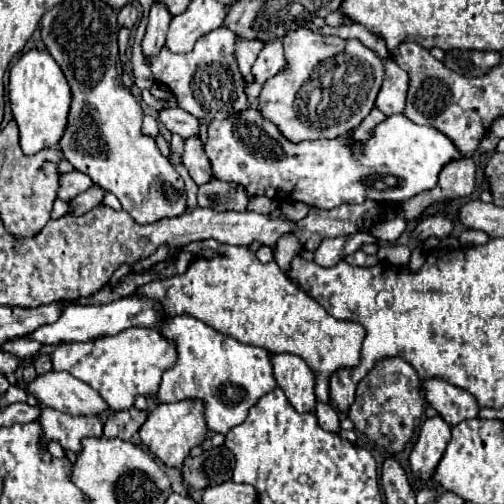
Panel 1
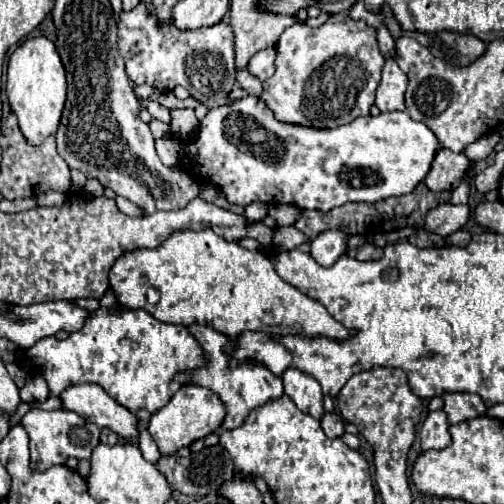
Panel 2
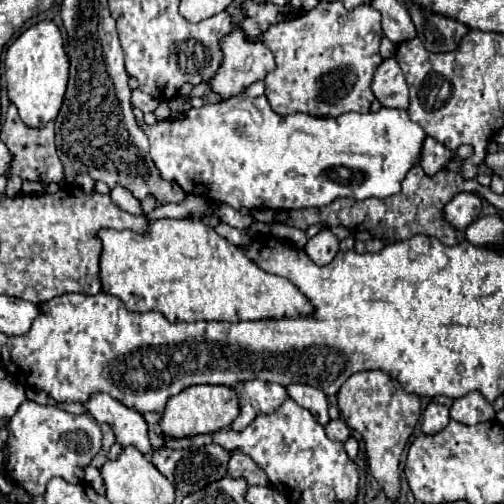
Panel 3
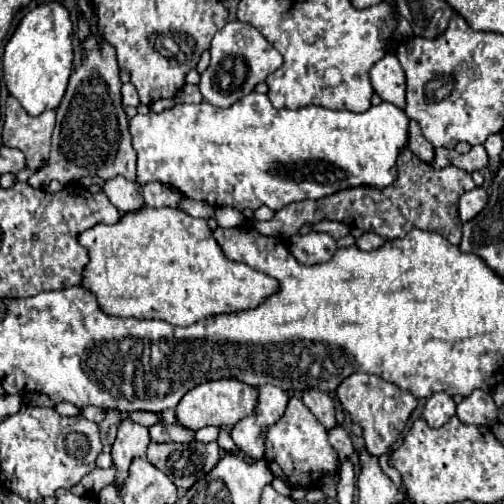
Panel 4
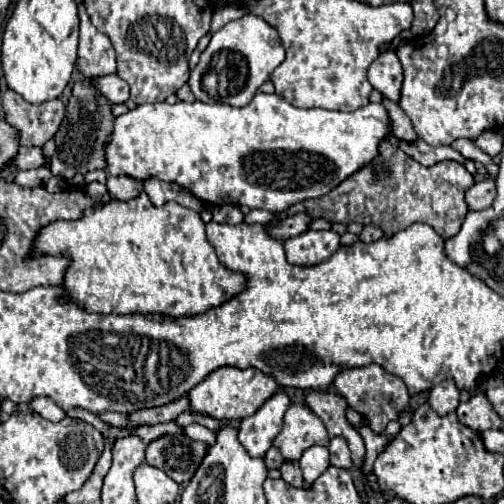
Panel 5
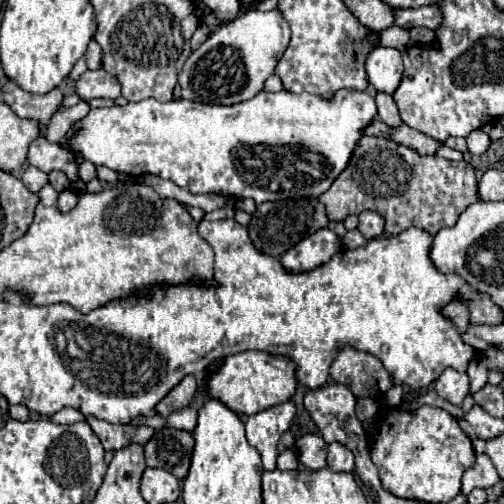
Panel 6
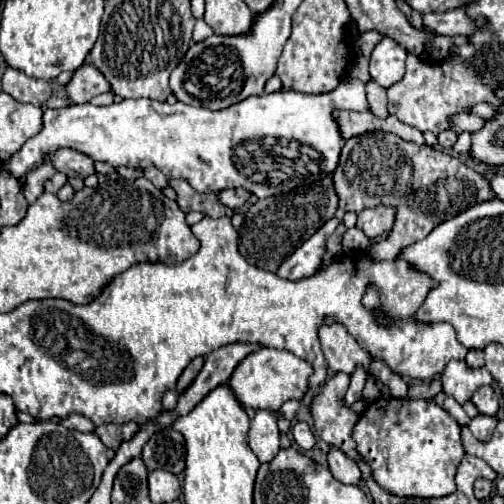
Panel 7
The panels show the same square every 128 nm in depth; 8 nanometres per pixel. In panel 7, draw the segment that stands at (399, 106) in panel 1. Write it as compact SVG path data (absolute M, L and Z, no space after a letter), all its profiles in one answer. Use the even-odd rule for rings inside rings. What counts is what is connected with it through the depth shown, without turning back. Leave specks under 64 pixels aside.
M384 38L370 56L370 76L382 88L390 88L404 76L406 50L392 38Z

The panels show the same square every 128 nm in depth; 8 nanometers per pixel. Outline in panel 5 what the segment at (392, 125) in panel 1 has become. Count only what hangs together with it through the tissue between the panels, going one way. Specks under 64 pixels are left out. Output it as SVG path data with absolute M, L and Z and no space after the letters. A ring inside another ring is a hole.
M256 92L254 98L250 100L250 104L242 106L242 108L234 108L230 104L204 104L200 100L196 100L194 104L188 104L188 102L176 102L176 104L158 102L158 104L142 104L142 106L138 106L134 110L128 110L126 114L116 118L112 144L108 144L108 152L106 152L106 156L108 156L108 168L106 170L112 176L124 174L124 176L130 176L130 178L136 178L136 180L160 178L164 182L178 182L192 196L196 196L202 202L210 202L214 206L236 204L236 206L262 208L262 210L270 210L270 212L278 214L278 212L282 212L284 208L288 208L296 202L302 202L302 200L308 200L308 198L320 198L320 196L328 194L338 184L342 184L346 178L350 178L354 172L368 166L372 160L378 158L380 142L388 136L390 136L390 114L384 108L384 104L372 104L372 102L364 108L358 108L356 112L332 112L332 110L324 110L324 108L294 108L284 98L278 98L276 94L264 94L264 92Z

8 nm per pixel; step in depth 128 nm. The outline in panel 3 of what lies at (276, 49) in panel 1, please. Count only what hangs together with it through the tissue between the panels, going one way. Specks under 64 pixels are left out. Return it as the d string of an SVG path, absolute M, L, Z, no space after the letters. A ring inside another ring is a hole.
M234 28L232 36L226 36L220 46L224 48L224 64L210 88L222 98L244 92L248 84L264 80L266 74L276 68L272 52L264 44L248 44L238 28Z

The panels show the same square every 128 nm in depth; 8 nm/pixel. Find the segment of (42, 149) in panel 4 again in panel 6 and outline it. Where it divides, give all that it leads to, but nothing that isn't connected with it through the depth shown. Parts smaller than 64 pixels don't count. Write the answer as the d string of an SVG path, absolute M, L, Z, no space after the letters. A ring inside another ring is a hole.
M10 80L2 88L2 96L4 96L4 102L14 110L16 116L34 120L42 132L48 128L50 118L56 112L60 112L62 98L64 98L58 88L44 96L36 96L36 94L28 94L22 88L14 86L14 82Z

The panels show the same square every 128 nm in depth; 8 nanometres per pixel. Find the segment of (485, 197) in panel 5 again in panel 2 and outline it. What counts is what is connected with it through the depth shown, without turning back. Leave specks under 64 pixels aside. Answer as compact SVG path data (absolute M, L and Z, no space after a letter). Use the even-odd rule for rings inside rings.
M440 204L428 212L426 222L424 222L424 230L446 238L448 234L460 230L468 222L468 216L470 216L470 208L464 204L458 204L458 206Z

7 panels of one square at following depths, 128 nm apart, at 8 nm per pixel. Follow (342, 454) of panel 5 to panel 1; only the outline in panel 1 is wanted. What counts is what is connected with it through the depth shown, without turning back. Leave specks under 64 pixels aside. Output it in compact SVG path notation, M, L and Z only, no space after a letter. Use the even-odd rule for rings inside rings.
M316 402L316 418L318 418L318 422L324 430L328 430L328 432L338 432L340 430L338 412L330 404Z

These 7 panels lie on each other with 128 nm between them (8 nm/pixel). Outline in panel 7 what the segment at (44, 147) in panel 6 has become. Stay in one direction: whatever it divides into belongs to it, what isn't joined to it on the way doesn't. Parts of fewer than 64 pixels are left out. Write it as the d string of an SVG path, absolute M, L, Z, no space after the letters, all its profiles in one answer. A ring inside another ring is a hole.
M60 148L52 150L46 156L46 162L50 162L58 172L64 172L68 178L86 178L94 174L94 162L84 156L82 152L70 150L70 148Z

